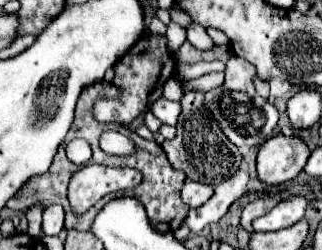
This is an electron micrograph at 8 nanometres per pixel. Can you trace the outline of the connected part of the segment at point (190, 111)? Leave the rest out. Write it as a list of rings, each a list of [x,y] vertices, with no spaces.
[[[201,91],[185,93],[179,103],[181,103],[181,115],[177,123],[177,135],[171,141],[163,141],[161,147],[167,153],[167,159],[173,165],[173,169],[183,171],[191,181],[199,181],[215,187],[223,183],[223,179],[239,171],[243,157],[239,149],[223,135],[219,123],[215,123],[215,119],[211,119],[211,113],[203,107]]]

